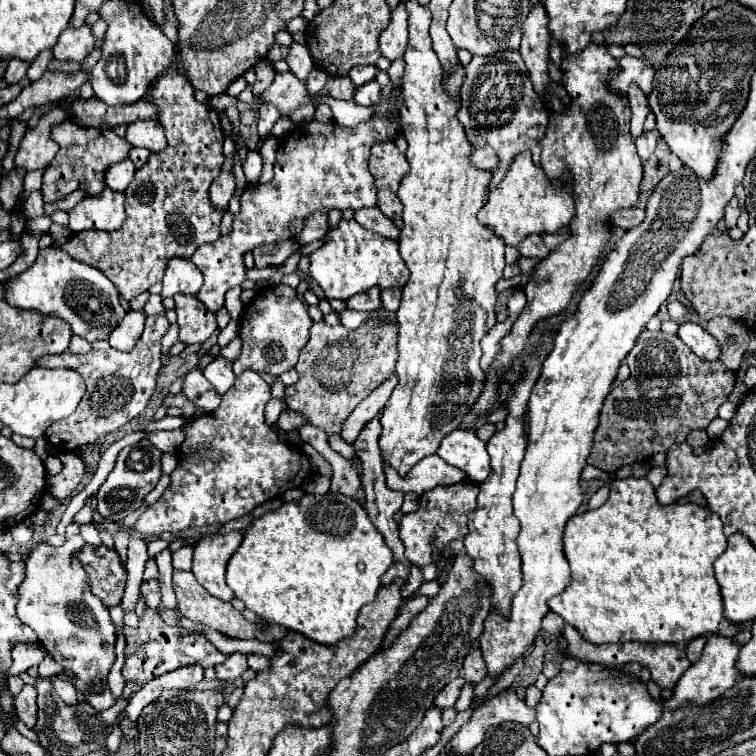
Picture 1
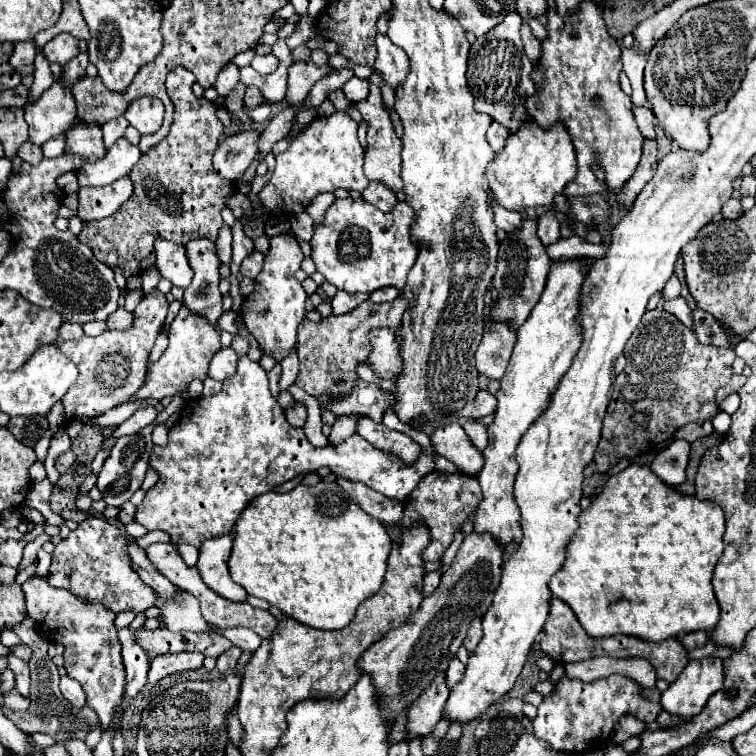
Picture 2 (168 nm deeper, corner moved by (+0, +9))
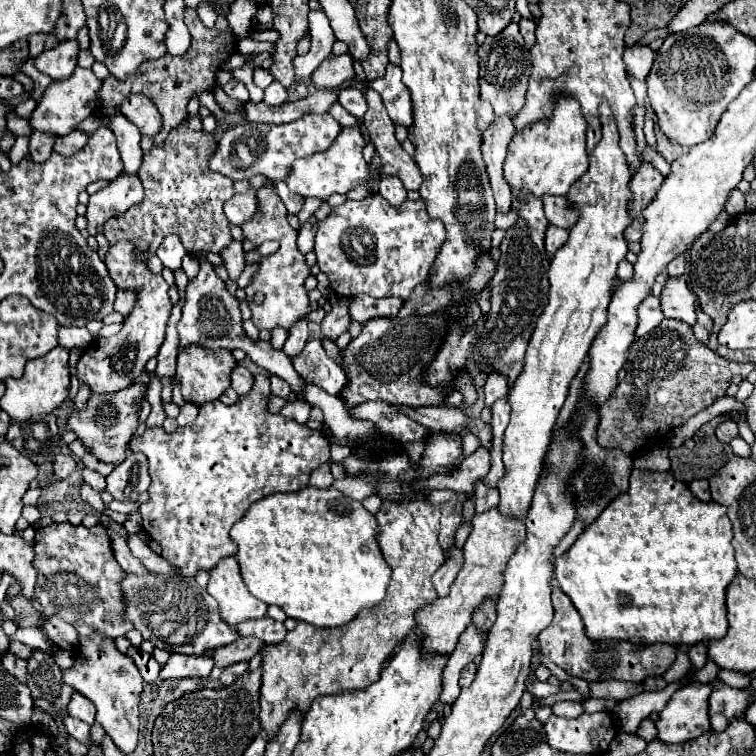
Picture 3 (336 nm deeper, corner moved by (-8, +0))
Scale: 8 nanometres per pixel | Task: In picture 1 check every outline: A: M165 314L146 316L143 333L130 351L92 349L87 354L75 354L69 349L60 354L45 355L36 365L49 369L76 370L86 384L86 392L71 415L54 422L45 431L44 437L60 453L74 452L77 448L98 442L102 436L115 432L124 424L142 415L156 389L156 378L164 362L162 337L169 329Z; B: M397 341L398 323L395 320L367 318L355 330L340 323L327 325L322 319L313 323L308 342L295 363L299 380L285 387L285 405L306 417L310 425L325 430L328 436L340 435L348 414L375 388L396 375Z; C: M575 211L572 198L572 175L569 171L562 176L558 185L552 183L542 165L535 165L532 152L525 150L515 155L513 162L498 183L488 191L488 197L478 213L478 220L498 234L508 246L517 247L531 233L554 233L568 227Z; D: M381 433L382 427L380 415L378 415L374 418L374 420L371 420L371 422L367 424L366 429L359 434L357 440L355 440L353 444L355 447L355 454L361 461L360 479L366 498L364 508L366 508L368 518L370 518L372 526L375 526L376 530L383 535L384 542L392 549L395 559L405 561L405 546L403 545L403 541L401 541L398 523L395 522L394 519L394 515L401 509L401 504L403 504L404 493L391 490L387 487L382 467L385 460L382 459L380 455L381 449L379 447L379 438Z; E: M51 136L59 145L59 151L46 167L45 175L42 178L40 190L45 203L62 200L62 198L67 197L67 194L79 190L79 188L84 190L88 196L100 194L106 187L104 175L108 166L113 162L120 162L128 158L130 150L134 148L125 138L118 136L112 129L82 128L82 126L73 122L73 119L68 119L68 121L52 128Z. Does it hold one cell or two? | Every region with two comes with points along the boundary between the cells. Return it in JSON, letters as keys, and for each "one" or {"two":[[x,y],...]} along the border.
{"A":"one","B":"one","C":"one","D":"one","E":"one"}

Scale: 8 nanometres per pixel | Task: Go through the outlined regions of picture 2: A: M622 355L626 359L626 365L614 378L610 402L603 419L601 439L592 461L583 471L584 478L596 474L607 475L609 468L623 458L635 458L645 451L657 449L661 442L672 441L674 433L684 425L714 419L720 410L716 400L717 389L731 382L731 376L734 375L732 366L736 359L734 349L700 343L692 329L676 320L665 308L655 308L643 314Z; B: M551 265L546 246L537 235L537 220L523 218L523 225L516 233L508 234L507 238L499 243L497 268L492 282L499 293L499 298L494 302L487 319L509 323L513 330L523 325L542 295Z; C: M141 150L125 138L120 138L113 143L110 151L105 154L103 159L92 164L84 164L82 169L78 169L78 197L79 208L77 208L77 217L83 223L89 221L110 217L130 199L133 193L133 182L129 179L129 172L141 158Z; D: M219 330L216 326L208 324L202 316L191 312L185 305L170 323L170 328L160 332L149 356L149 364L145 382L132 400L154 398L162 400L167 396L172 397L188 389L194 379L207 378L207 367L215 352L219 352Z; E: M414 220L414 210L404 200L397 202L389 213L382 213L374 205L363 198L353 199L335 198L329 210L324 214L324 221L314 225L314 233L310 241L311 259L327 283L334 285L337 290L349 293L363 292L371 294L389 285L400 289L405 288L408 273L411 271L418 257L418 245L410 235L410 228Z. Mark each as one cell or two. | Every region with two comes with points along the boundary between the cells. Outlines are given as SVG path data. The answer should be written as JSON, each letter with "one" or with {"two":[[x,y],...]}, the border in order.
{"A":"one","B":"one","C":{"two":[[127,176],[122,176],[105,185],[78,188]]},"D":{"two":[[166,330],[168,339],[164,353],[151,363]]},"E":"one"}

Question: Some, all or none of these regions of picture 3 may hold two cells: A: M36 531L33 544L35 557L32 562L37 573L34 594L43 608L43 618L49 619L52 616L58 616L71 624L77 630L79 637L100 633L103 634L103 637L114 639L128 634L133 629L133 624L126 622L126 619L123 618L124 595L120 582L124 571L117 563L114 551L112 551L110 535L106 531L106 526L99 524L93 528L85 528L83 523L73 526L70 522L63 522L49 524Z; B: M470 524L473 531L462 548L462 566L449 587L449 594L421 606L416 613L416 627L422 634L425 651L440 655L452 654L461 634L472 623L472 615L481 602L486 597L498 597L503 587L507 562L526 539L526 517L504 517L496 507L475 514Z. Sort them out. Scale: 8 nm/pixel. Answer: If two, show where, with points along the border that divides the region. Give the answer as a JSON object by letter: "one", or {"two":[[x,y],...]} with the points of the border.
{"A":"one","B":"one"}

